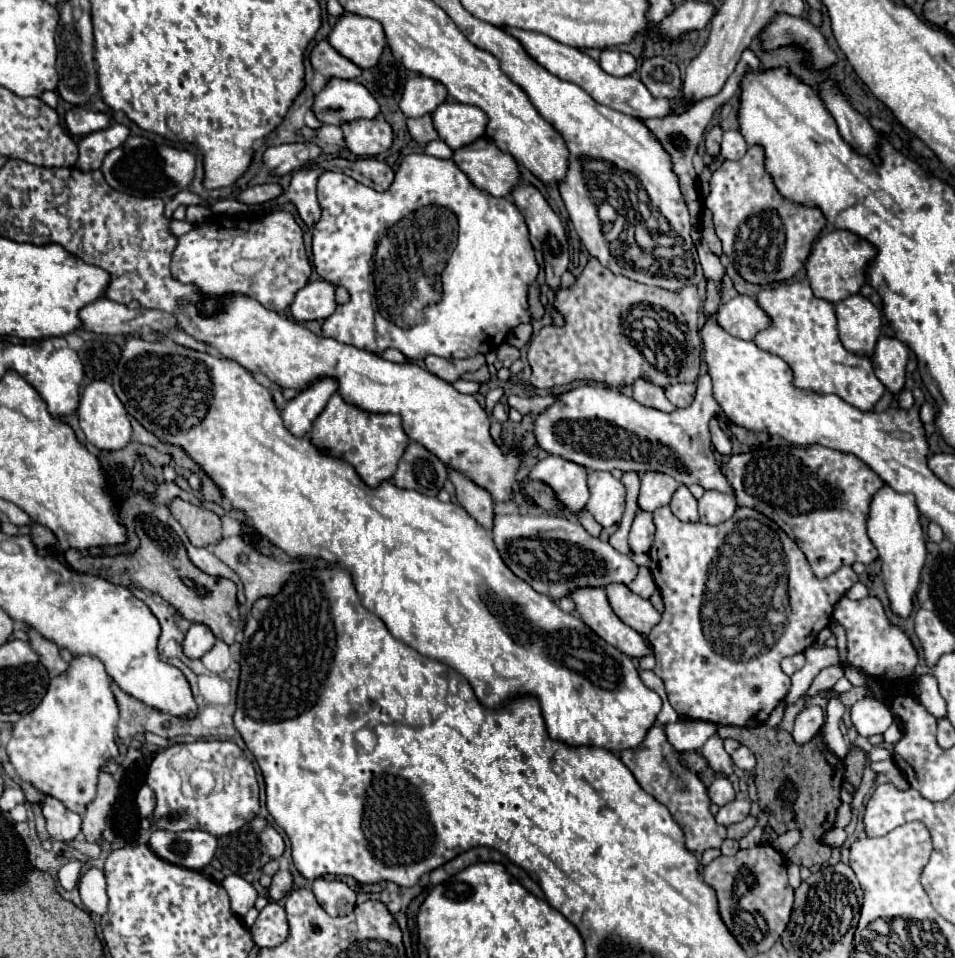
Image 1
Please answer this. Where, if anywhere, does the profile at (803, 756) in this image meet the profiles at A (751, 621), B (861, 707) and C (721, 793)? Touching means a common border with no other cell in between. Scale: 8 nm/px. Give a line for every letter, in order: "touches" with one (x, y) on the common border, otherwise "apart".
A: touches (740, 726)
B: apart
C: apart

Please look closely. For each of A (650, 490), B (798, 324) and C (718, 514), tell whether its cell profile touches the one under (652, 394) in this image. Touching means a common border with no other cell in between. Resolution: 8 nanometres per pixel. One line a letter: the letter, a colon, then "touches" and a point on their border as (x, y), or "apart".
A: apart
B: apart
C: apart

